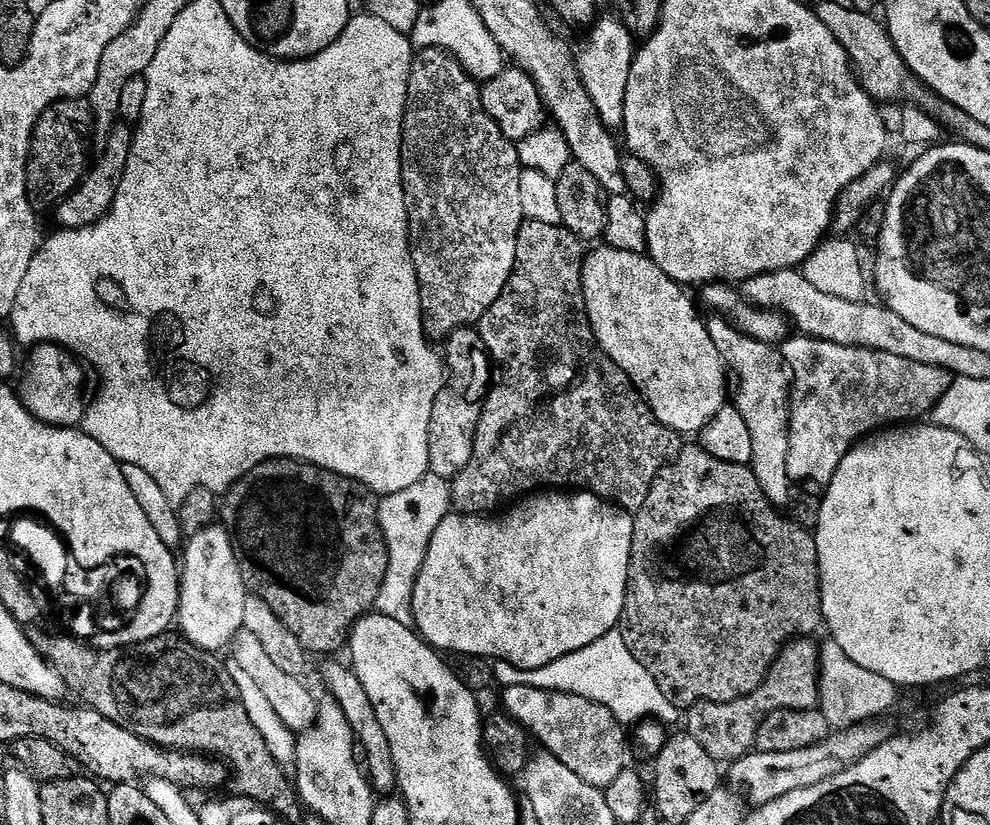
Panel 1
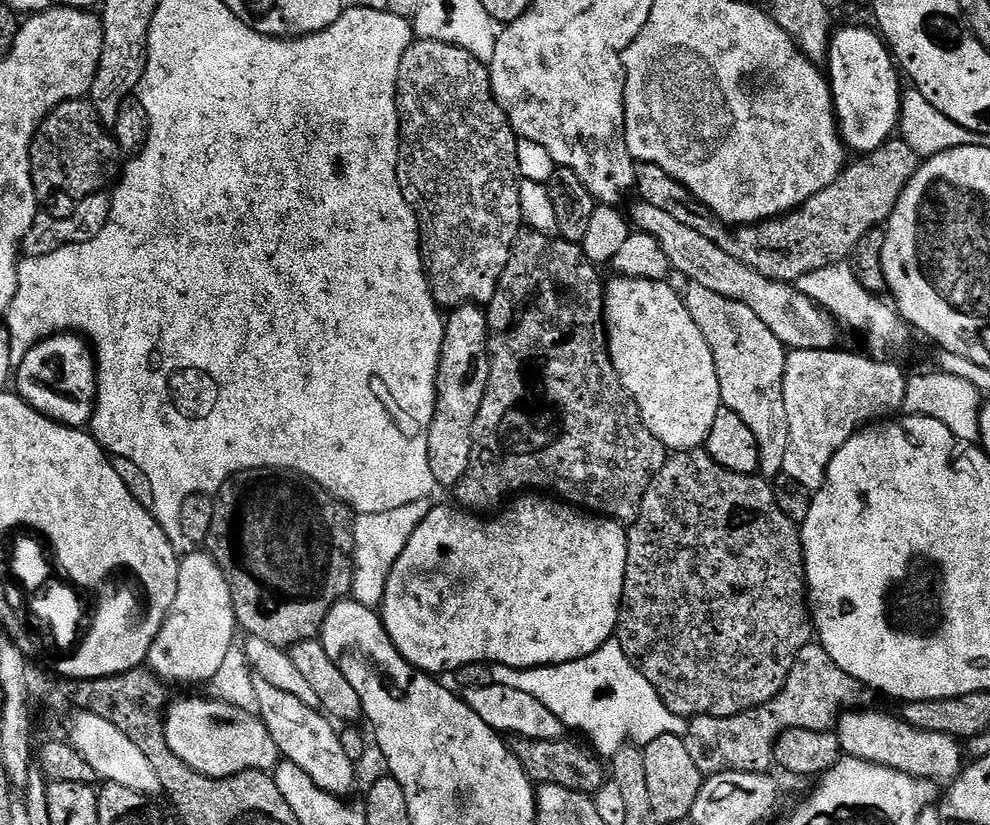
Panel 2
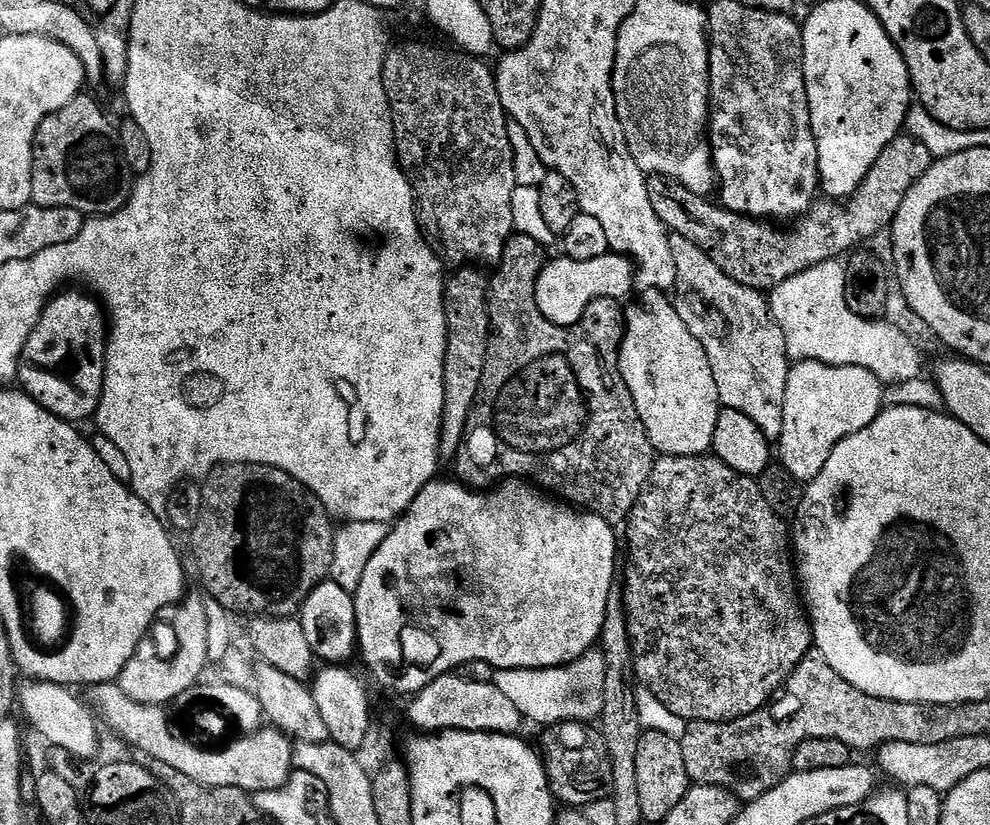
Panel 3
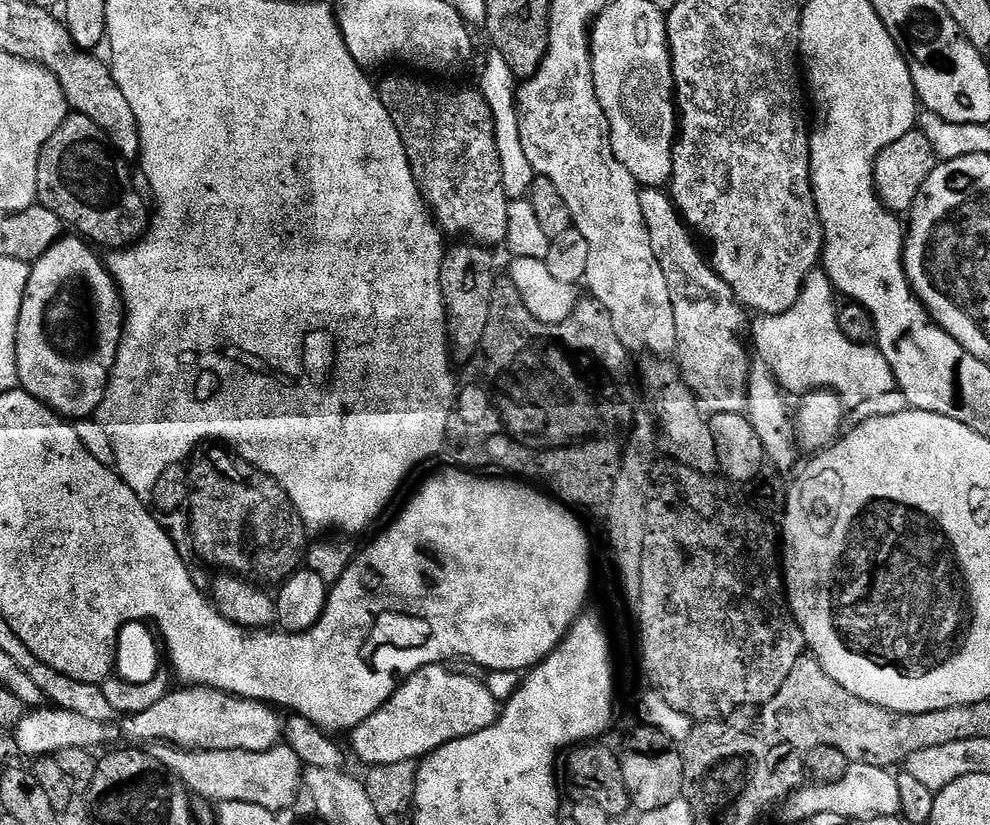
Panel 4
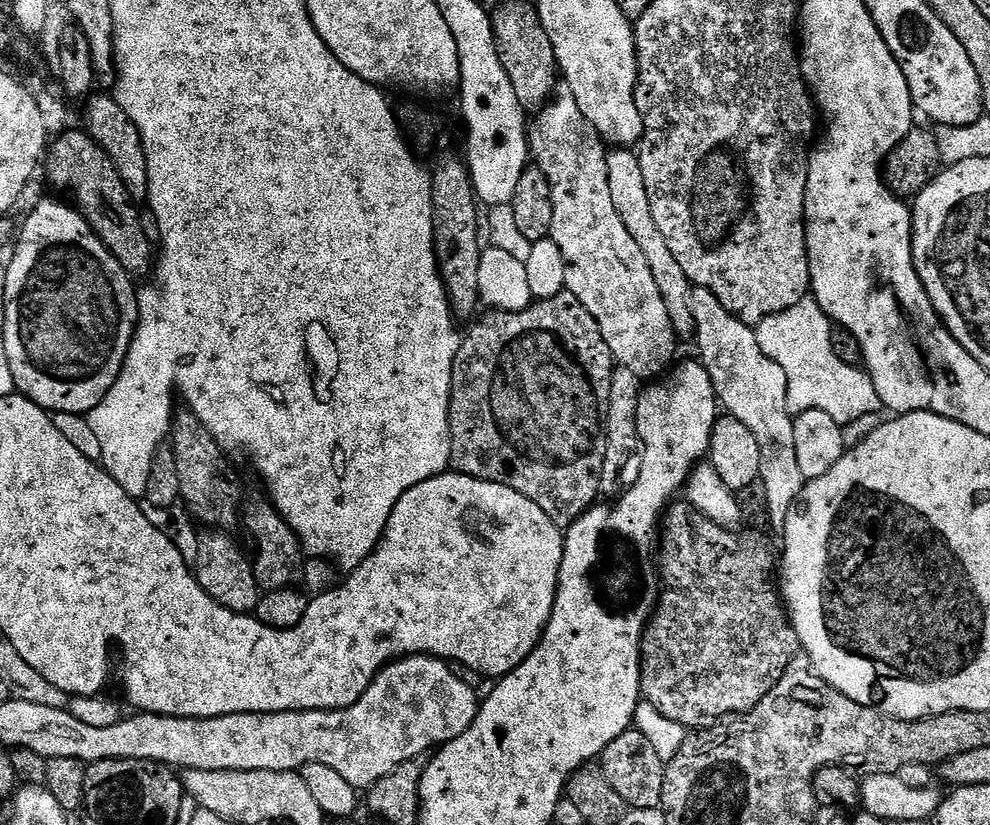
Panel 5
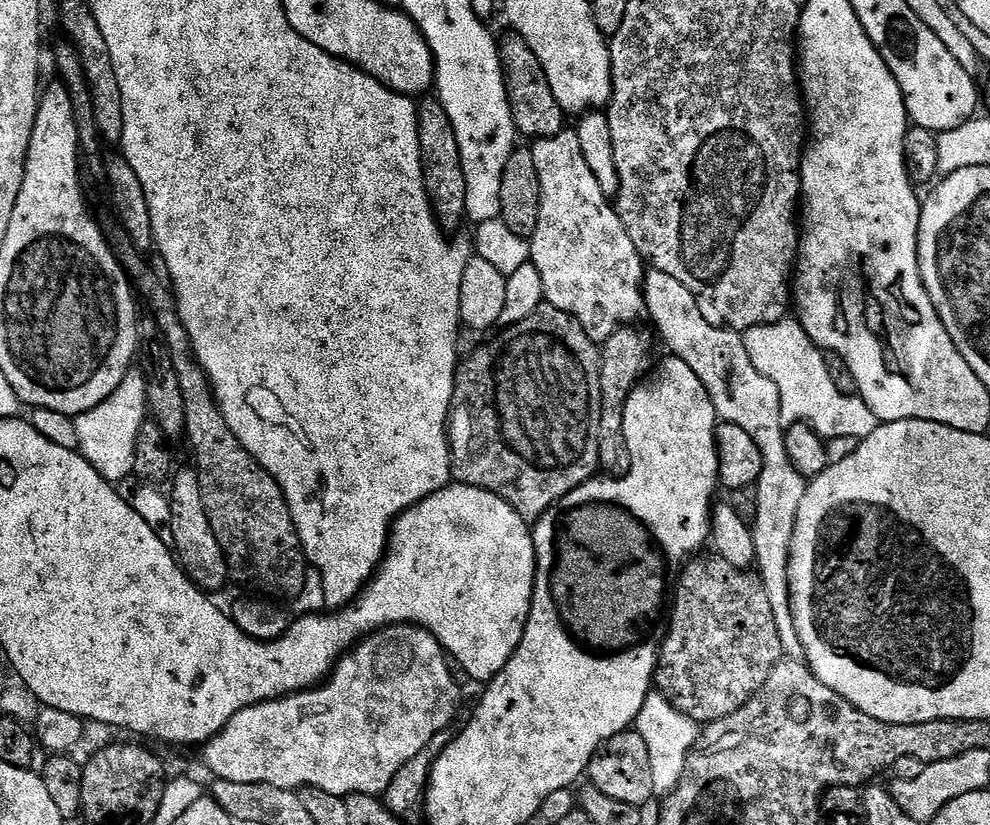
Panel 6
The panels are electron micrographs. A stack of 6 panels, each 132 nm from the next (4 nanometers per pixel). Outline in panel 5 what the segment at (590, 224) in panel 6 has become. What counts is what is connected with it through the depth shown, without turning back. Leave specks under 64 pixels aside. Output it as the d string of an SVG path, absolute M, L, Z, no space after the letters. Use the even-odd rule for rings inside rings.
M567 86L557 87L553 97L535 113L528 133L528 147L535 167L546 174L552 191L552 226L550 239L556 243L564 259L564 287L590 310L606 346L610 346L613 361L619 367L638 374L642 382L652 382L665 375L673 363L678 337L672 328L666 302L654 282L650 262L642 254L642 246L634 242L630 230L622 222L618 210L614 210L614 198L610 198L610 184L606 174L606 144L598 130L586 122L586 114L578 110L578 102Z

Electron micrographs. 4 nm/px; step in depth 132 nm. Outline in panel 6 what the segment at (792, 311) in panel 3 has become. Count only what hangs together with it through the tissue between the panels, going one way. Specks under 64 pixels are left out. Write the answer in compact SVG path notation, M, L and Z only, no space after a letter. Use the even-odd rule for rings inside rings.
M785 318L775 324L754 326L747 328L742 335L750 362L754 362L756 369L778 386L780 419L785 425L803 421L825 441L834 438L861 441L880 427L882 421L876 417L874 410L870 410L870 406L866 406L860 395L834 386L826 370L824 352L808 337L799 319Z

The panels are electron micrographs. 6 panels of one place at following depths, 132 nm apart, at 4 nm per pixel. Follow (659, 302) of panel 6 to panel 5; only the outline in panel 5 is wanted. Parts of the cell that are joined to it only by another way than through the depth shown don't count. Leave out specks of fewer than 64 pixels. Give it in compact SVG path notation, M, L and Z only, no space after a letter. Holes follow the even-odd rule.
M693 287L690 307L694 341L700 347L698 359L710 374L719 407L727 415L738 418L738 422L747 426L758 441L758 450L762 450L759 483L764 484L768 516L776 526L783 525L806 483L798 467L797 451L794 450L794 416L788 406L786 374L778 362L762 354L753 325L743 324L737 316L729 314L722 302L710 294L710 290Z

